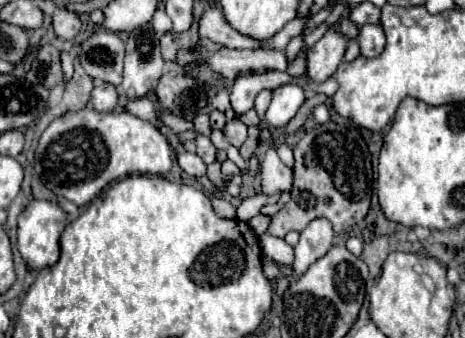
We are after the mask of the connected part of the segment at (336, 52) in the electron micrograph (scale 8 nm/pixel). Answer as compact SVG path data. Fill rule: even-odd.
M328 29L326 35L308 51L306 75L318 83L334 75L340 61L344 59L346 45L348 45L348 39L340 31Z

